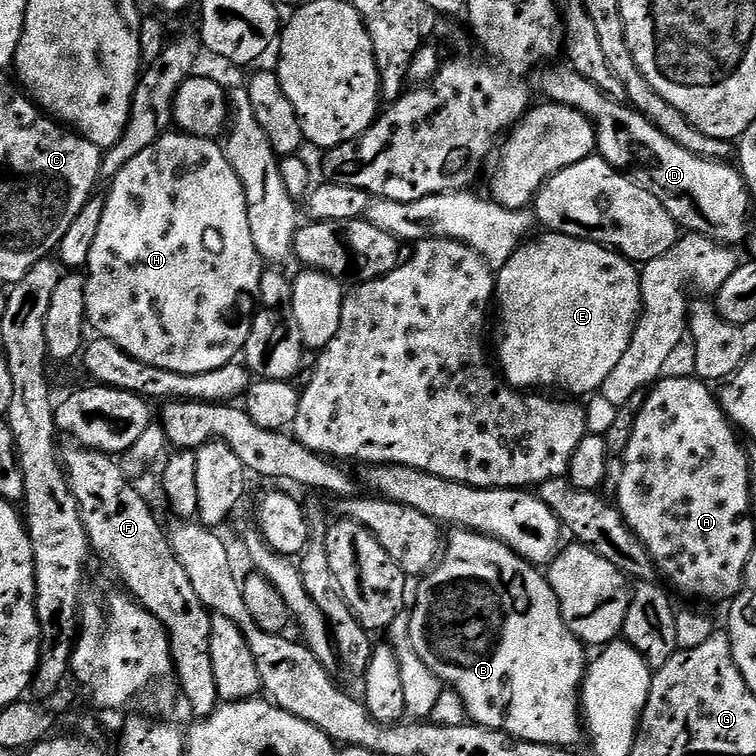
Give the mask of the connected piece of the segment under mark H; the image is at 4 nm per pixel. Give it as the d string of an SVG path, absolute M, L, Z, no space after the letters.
M169 130L154 142L142 154L137 154L116 176L111 177L112 189L104 196L102 223L94 237L94 246L90 246L90 258L86 269L86 308L87 323L97 337L114 342L126 354L158 366L162 370L174 370L178 374L202 374L218 370L233 363L243 353L246 338L250 334L252 318L258 308L258 297L261 295L260 283L266 271L266 261L258 254L254 238L250 234L250 218L246 206L246 194L234 166L230 166L228 155L215 139L207 136L190 136L187 132Z

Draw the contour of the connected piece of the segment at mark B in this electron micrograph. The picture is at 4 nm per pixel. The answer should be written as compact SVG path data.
M456 530L453 536L447 537L442 548L442 555L430 571L419 581L416 588L416 605L412 608L412 616L408 620L410 638L414 650L418 650L418 658L426 662L426 666L451 691L456 692L464 703L467 719L484 728L492 728L495 732L508 732L514 738L534 742L535 744L554 744L557 748L571 749L572 744L582 740L582 705L580 693L584 682L584 673L590 663L589 657L584 657L585 645L581 644L570 629L560 613L560 603L554 590L548 584L547 575L537 565L529 564L523 560L510 546L503 544L492 536L484 536L480 532Z

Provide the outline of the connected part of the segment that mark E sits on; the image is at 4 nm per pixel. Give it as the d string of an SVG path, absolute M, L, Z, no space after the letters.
M544 234L541 240L529 239L521 244L520 249L506 263L499 265L496 278L495 303L500 308L500 345L494 348L498 357L498 368L505 380L517 390L552 390L548 388L560 387L564 394L571 394L573 397L591 397L599 393L600 388L610 378L614 366L626 354L626 346L630 346L630 338L636 329L636 323L640 321L642 305L640 303L640 274L641 269L619 252L614 252L603 244L595 244L592 240L579 240L573 236L562 236L559 234Z

